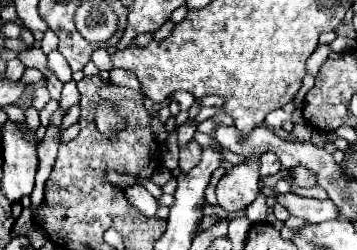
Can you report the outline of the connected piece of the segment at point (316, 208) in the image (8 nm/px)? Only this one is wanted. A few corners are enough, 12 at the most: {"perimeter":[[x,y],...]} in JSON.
{"perimeter":[[261,187],[268,197],[287,204],[291,216],[311,224],[321,224],[339,216],[337,206],[327,200],[297,194],[275,194]]}

